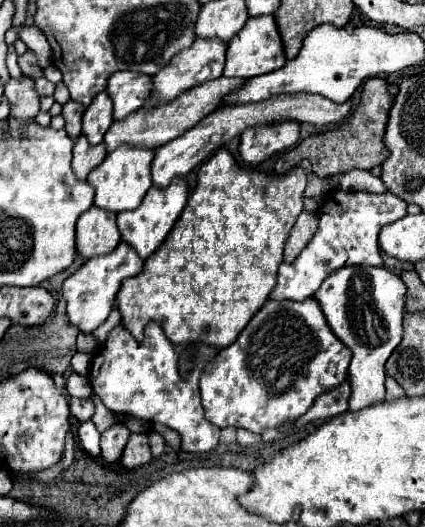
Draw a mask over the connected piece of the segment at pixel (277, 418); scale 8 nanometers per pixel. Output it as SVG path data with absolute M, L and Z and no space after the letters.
M315 298L305 302L269 300L239 338L203 368L199 384L207 420L217 428L233 426L253 434L295 422L317 396L345 382L349 362L351 350L331 332Z

